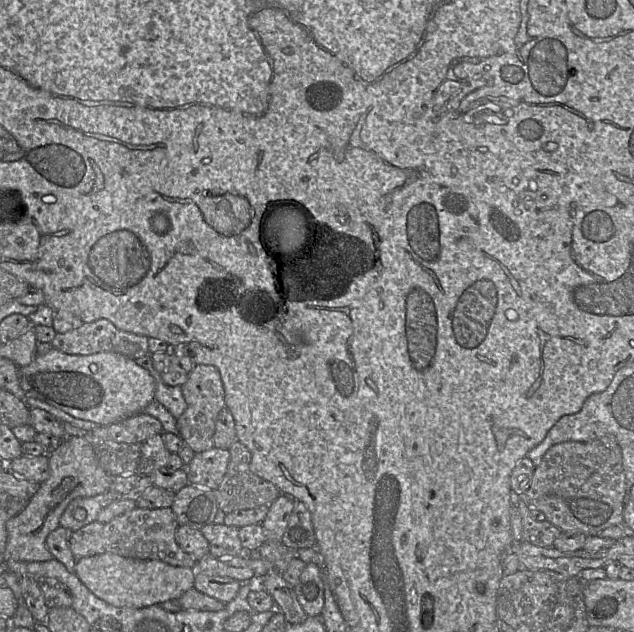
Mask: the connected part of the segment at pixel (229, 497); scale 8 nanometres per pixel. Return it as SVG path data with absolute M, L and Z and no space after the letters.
M235 441L228 449L230 452L230 462L227 472L214 494L218 508L225 514L253 509L261 505L269 505L281 494L280 490L271 482L255 475L250 469L251 453L239 441Z

